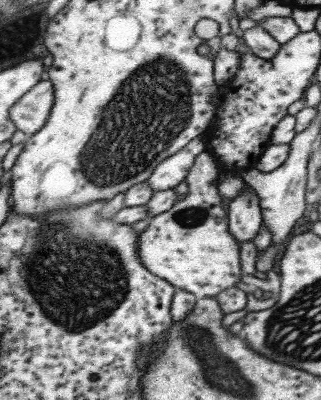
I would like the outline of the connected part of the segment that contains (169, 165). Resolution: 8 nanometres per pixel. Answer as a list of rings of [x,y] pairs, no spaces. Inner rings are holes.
[[[196,138],[180,152],[163,160],[152,173],[148,182],[155,192],[176,188],[188,178],[189,172],[197,164],[197,158],[207,150],[207,144],[202,138]]]

